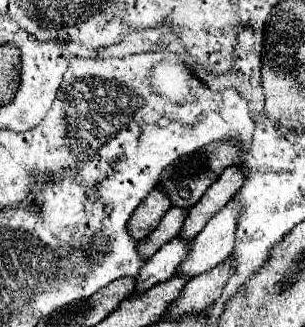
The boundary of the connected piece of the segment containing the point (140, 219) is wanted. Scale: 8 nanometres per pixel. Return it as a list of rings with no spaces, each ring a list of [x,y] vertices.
[[[154,188],[146,198],[144,202],[136,208],[128,228],[130,228],[130,234],[136,238],[136,240],[142,240],[146,238],[162,220],[162,216],[168,212],[168,208],[172,206],[168,194],[164,188]]]

